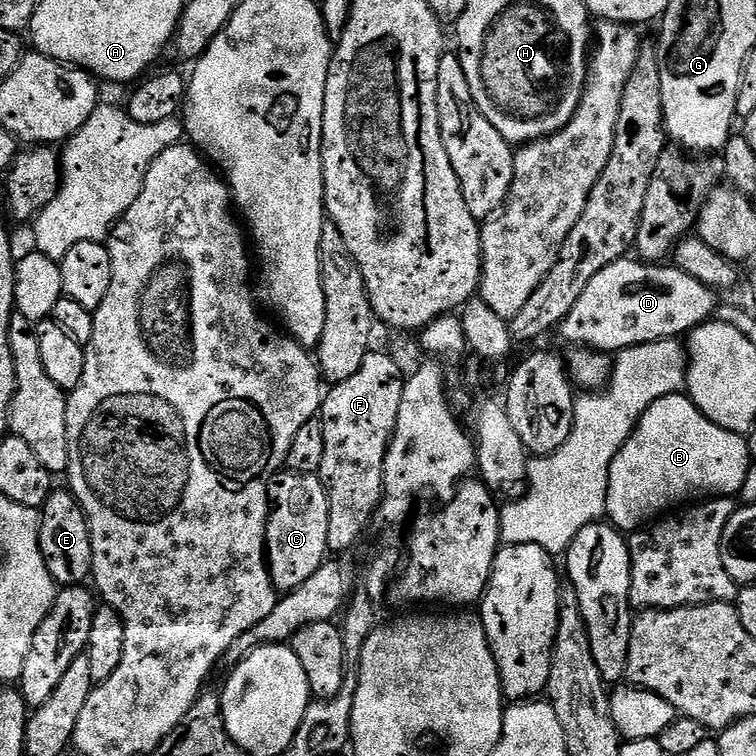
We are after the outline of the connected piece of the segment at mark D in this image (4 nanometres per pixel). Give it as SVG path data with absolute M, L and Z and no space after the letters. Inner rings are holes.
M625 258L606 266L606 270L594 274L594 279L590 281L590 286L586 286L582 298L574 302L574 310L570 310L570 314L566 314L566 318L560 323L558 335L569 346L619 354L625 348L633 348L639 344L683 337L699 324L709 323L718 312L716 289L698 282L698 278L690 278L690 274L678 267L664 267L668 266L661 266L656 262L641 262L636 258Z

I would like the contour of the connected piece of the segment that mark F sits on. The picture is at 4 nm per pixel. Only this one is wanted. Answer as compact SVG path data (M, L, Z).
M370 350L366 354L366 358L362 358L362 367L356 371L351 378L346 378L346 382L338 382L331 385L323 393L320 401L320 410L318 419L322 422L322 434L326 437L326 454L322 454L322 466L318 473L322 486L328 495L328 529L326 530L326 538L328 539L328 551L332 554L340 554L336 552L348 552L360 540L360 535L364 531L369 531L372 517L376 515L376 508L380 504L380 499L384 496L384 463L386 462L386 450L392 441L394 434L394 426L398 422L398 410L402 407L402 390L406 379L406 372L400 369L400 364L392 356L387 356L384 352L376 352Z

